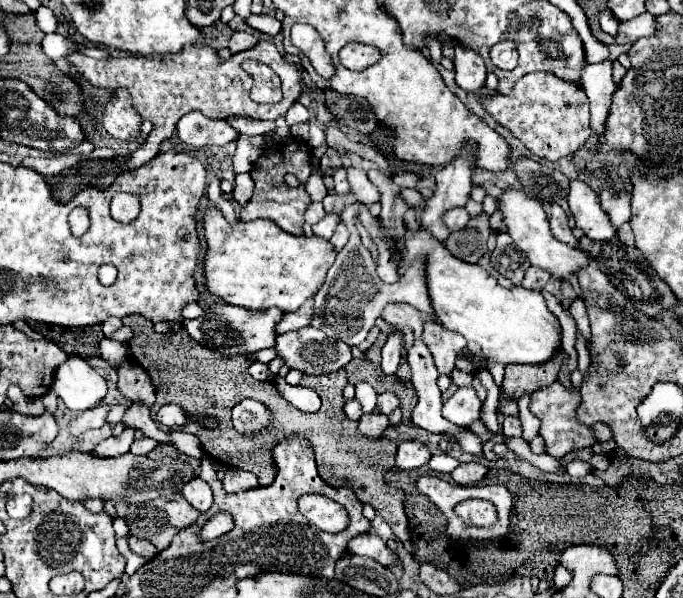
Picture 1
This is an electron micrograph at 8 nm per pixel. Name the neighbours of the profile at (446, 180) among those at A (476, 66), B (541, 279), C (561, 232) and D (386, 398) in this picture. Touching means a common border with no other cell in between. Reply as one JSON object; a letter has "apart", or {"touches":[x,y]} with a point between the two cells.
{"A":"apart","B":"apart","C":"apart","D":"apart"}

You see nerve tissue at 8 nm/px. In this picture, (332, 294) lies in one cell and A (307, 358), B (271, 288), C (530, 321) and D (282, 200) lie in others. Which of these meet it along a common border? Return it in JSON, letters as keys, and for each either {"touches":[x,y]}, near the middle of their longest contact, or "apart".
{"A":{"touches":[330,337]},"B":{"touches":[326,274]},"C":{"touches":[426,283]},"D":"apart"}

